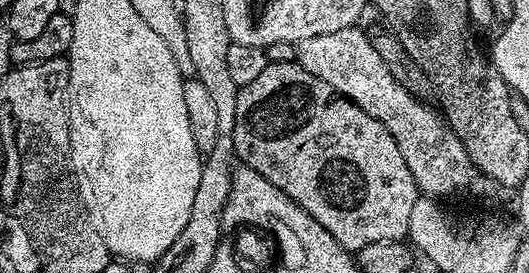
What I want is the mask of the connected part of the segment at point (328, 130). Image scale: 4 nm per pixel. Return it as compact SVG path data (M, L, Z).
M297 61L267 62L256 80L239 89L234 152L239 163L260 172L264 180L296 200L312 220L320 220L348 251L357 252L364 244L376 244L376 240L400 242L408 235L412 204L416 204L420 191L412 172L408 172L408 164L404 164L404 156L400 156L396 140L380 120L368 116L312 72L304 72Z

